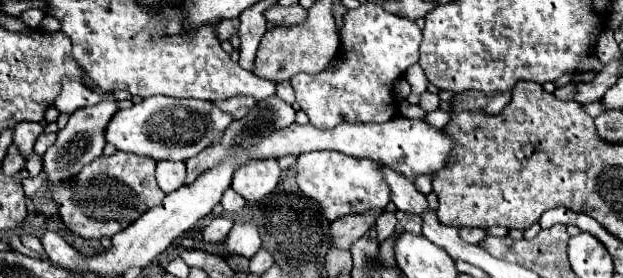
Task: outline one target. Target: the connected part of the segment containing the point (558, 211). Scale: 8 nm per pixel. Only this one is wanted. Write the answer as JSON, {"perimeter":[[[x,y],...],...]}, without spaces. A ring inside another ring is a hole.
{"perimeter":[[[553,208],[553,210],[547,210],[547,212],[539,218],[541,228],[551,228],[553,224],[563,224],[563,212],[567,212],[567,208]]]}

